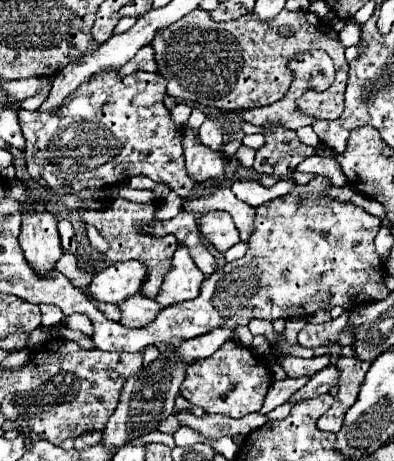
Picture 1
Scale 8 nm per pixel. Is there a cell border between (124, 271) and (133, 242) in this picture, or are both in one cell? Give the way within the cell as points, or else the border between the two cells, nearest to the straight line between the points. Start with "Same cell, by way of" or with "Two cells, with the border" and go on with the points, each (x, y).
Two cells, with the border (114, 264), (128, 260), (139, 260), (146, 264), (149, 268), (149, 277), (141, 289), (141, 295)

